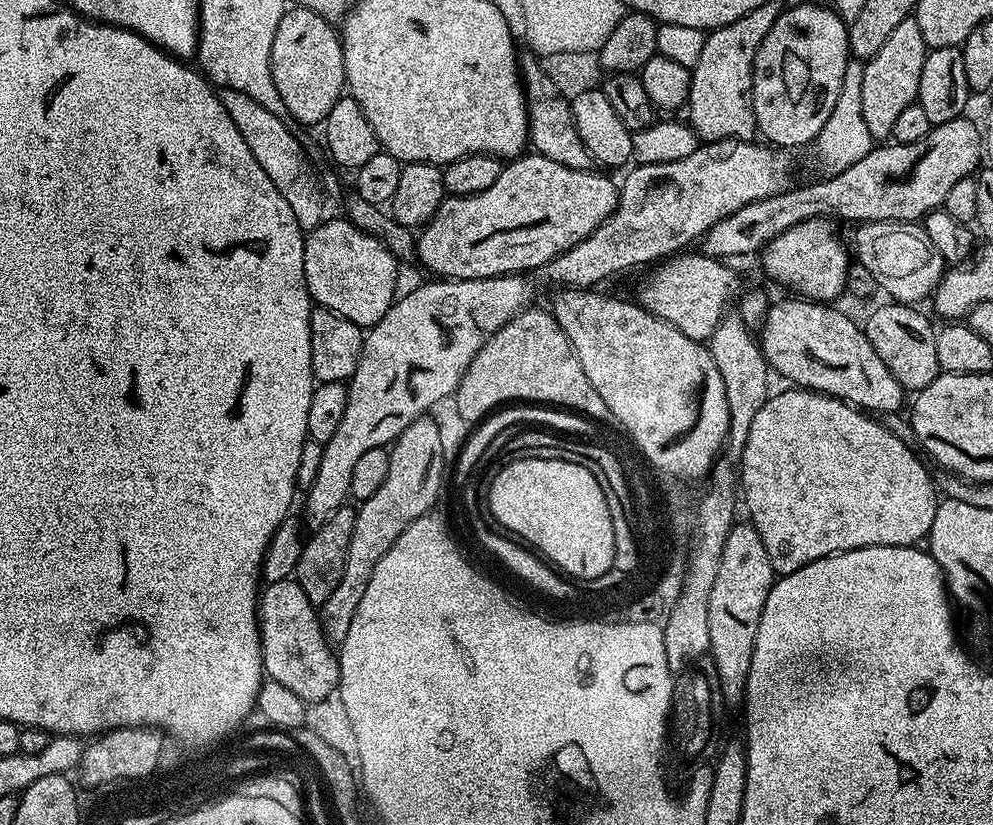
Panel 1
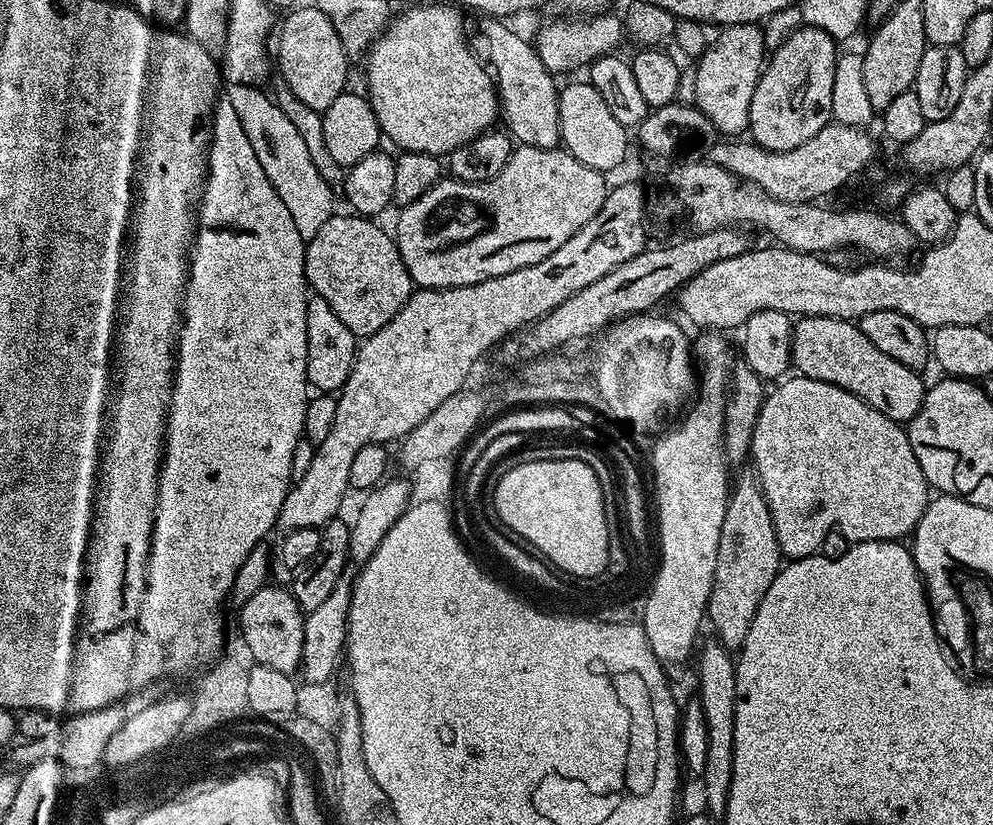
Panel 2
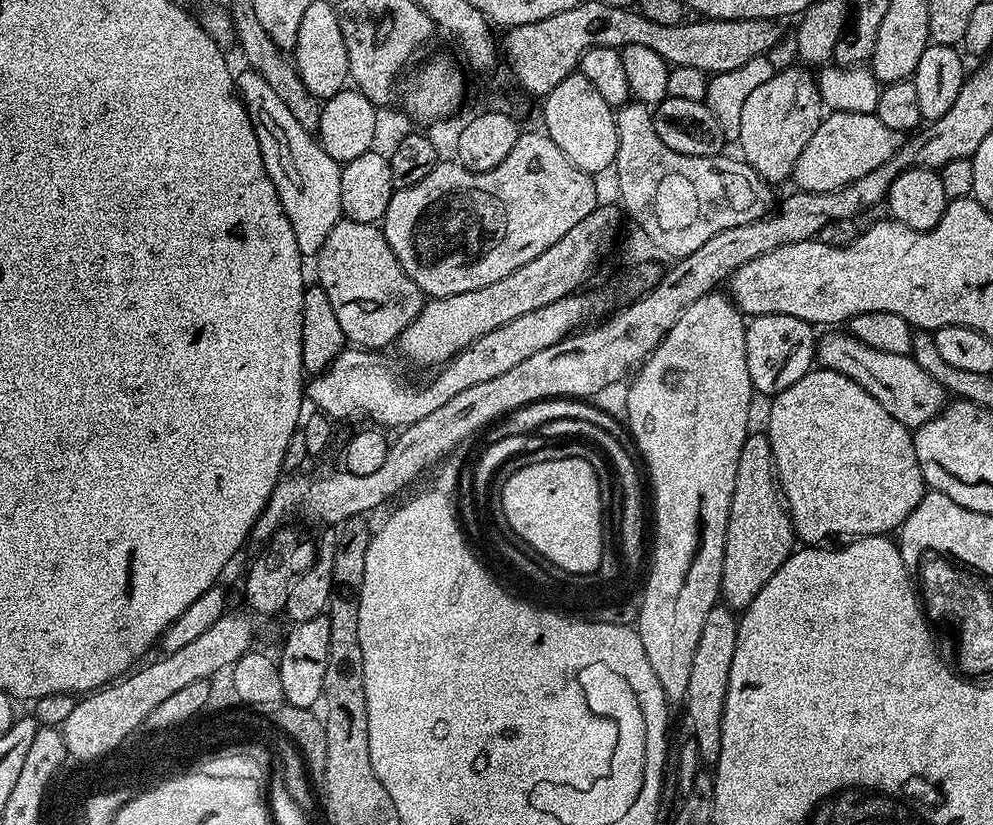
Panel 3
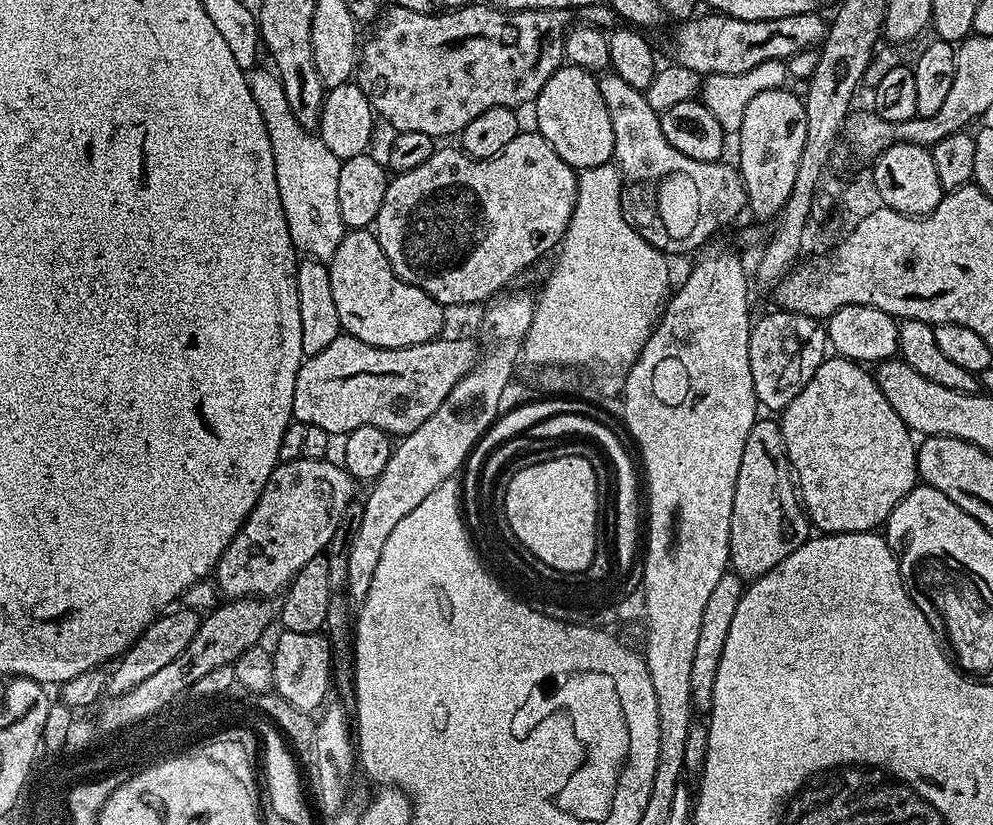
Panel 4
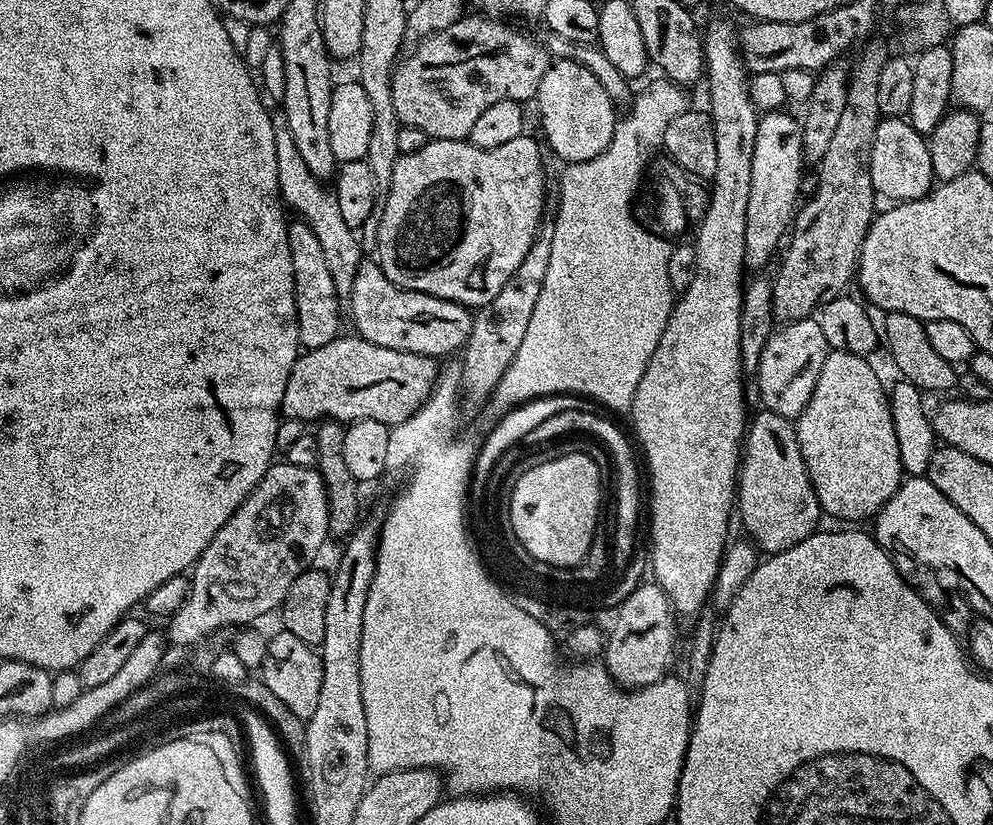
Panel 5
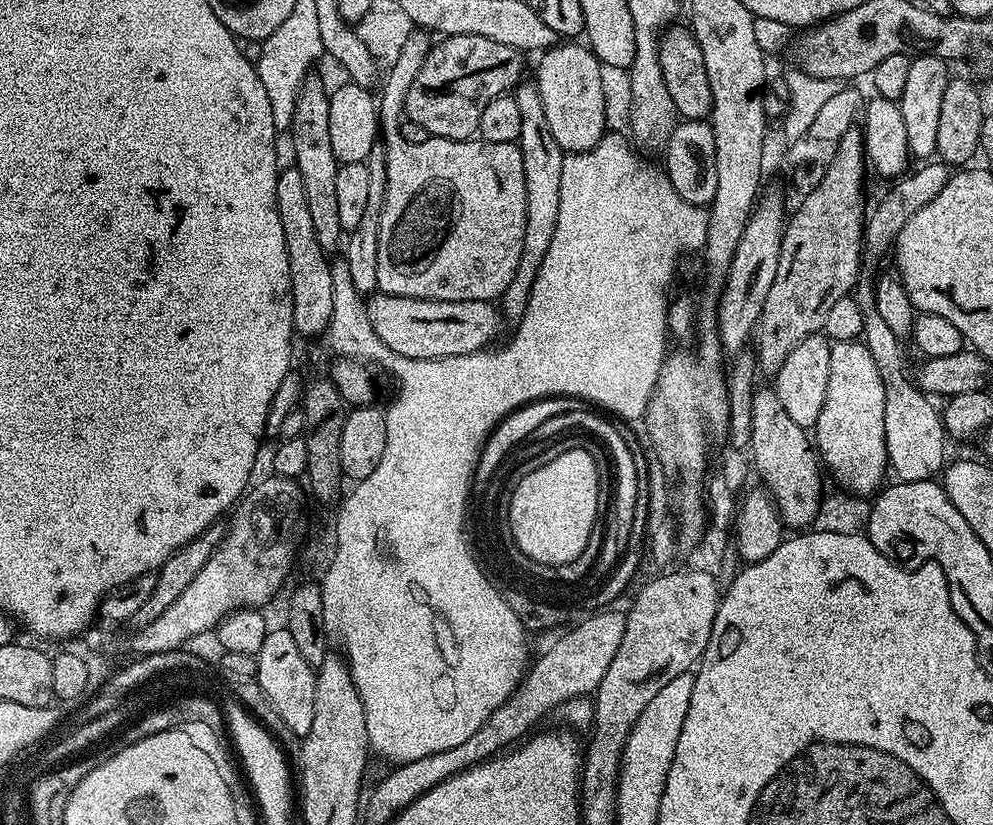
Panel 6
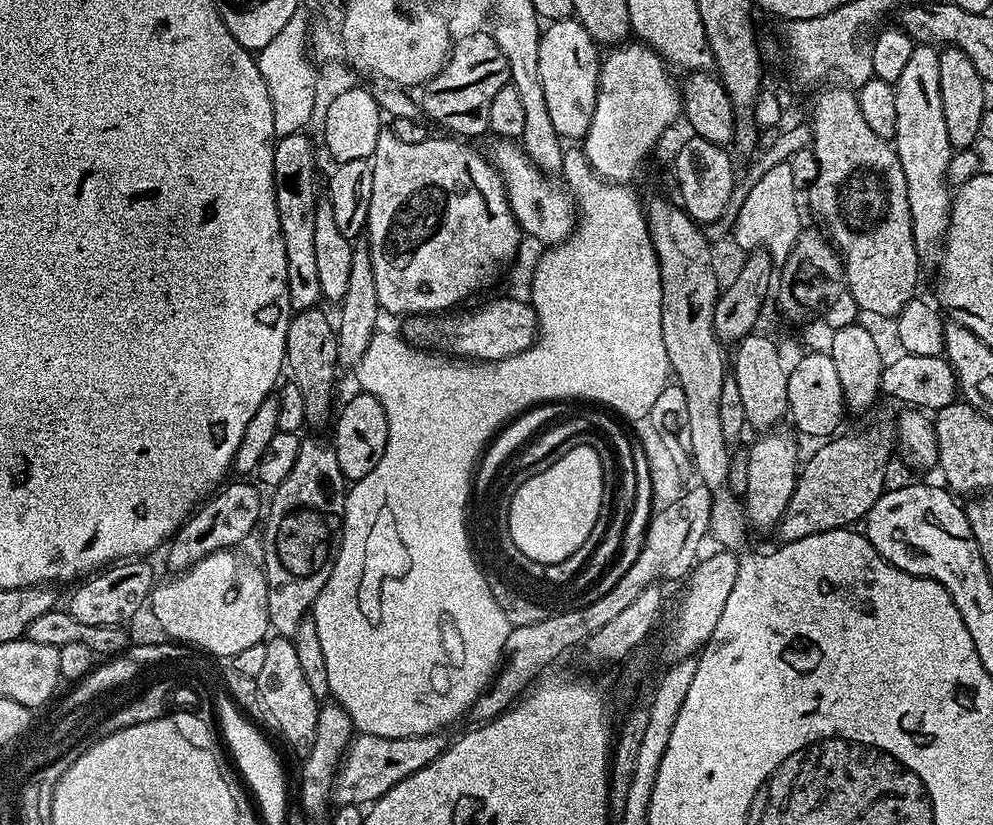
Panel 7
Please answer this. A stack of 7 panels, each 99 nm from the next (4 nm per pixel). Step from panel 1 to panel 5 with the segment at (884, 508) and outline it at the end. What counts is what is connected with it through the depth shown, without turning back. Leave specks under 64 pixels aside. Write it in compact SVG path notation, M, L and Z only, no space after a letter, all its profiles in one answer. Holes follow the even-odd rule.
M829 351L809 401L800 416L794 420L796 441L802 450L802 458L806 462L808 477L820 503L820 511L825 517L833 516L836 520L871 521L882 510L882 506L890 502L906 476L902 458L899 457L889 393L880 381L879 374L872 369L872 362L858 354Z

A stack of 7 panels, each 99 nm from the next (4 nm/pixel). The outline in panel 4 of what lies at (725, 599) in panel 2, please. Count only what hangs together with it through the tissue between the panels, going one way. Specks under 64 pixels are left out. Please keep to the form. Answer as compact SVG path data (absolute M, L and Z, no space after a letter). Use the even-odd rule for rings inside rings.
M757 418L754 426L750 426L750 434L742 450L742 466L738 466L738 482L734 486L728 551L731 571L745 582L754 582L760 576L767 576L778 562L791 560L794 550L809 538L808 513L800 503L779 419Z

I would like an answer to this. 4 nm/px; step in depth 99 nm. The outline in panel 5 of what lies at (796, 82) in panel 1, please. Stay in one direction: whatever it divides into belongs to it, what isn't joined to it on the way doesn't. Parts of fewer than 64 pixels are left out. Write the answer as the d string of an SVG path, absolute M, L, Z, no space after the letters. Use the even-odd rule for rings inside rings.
M787 110L777 111L765 111L763 115L759 117L760 125L758 126L758 134L754 138L754 162L750 162L750 203L746 205L746 254L744 255L744 267L745 269L752 270L752 268L758 268L754 270L764 270L764 267L772 260L772 255L776 252L776 247L781 244L782 241L789 235L790 229L793 225L793 217L798 211L798 201L796 199L800 196L800 171L806 168L806 161L803 150L803 134L801 132L801 121L796 120L791 116Z

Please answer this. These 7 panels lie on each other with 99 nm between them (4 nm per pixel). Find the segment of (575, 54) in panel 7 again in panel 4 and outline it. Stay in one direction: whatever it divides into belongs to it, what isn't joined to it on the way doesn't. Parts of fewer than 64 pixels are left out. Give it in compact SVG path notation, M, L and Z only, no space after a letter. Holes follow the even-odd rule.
M565 63L554 74L550 74L550 82L542 86L542 90L536 95L534 109L536 108L535 131L554 146L556 153L565 160L568 165L577 170L593 168L609 163L613 159L614 150L614 126L610 126L610 114L606 114L606 102L602 102L600 93L600 81L585 68L579 68L577 64Z

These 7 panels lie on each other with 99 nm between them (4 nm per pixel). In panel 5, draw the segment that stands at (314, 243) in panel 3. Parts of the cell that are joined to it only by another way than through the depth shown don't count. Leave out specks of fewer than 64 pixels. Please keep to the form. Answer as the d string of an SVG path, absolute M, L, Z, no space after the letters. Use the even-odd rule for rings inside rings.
M280 126L276 129L276 153L278 154L278 186L280 199L289 209L296 211L295 215L305 220L314 230L315 237L322 245L324 257L330 278L334 278L334 286L342 298L350 294L354 284L354 274L362 263L362 240L346 222L342 222L342 214L338 211L336 193L320 177L310 174L310 166L306 166L302 154L298 154L298 146L294 146L294 138L287 128Z

